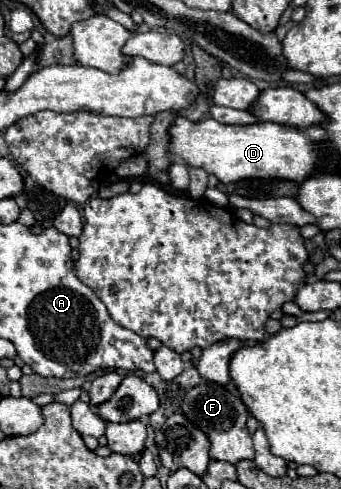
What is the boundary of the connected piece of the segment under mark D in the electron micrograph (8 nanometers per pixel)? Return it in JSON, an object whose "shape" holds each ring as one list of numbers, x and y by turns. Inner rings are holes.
{"shape":[[177,116,169,126,169,152,179,156,185,164,203,168,207,174,215,174,223,184,245,178,285,178,301,182,317,168,315,142,325,138,321,126,295,128,275,122,259,122,249,126,229,126,203,118,191,122,185,116]]}

